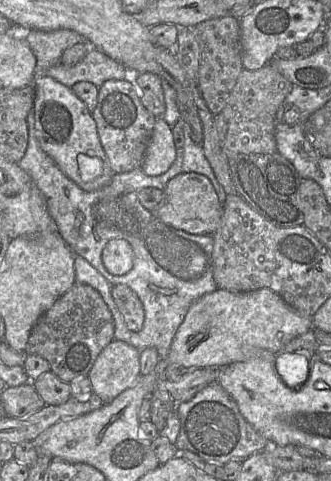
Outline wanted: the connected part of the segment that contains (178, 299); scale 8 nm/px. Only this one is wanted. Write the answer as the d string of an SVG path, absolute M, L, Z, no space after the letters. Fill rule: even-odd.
M34 108L28 113L27 124L27 148L23 158L18 161L17 164L31 177L44 196L48 211L55 222L57 231L75 254L75 282L89 285L99 292L114 320L114 340L123 341L139 351L148 347L153 347L157 350L160 359L165 358L169 353L175 334L183 322L190 306L203 295L218 289L213 278L212 235L193 235L164 224L155 216L153 211L145 209L140 204L137 197L137 193L145 188L152 187L163 190L169 180L182 172L183 155L177 154L177 145L173 132L172 135L176 148L176 157L165 173L158 176L148 176L141 168L136 168L125 173L114 174L111 182L98 190L85 191L75 182L70 180L60 170L53 159L41 149L36 138ZM114 239L126 240L133 250L133 267L124 275L113 275L109 273L102 261L102 251L104 247L110 240ZM113 285L128 286L140 299L144 309L144 323L139 332L132 332L127 328L111 295L111 288Z

